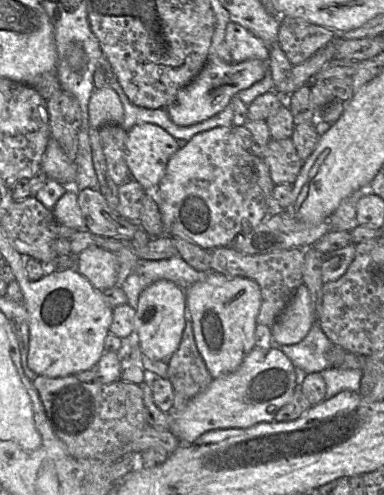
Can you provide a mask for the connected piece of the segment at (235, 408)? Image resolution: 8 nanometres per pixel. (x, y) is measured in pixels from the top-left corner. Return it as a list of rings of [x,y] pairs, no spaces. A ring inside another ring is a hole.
[[[254,347],[235,371],[212,379],[208,388],[190,399],[182,412],[169,413],[171,415],[169,431],[181,441],[180,447],[188,447],[203,434],[210,431],[247,429],[259,423],[274,422],[275,414],[290,401],[296,388],[295,367],[285,353],[278,349],[278,347],[272,347],[270,349],[259,349]],[[269,406],[275,407],[274,413],[269,413],[267,411]]]

